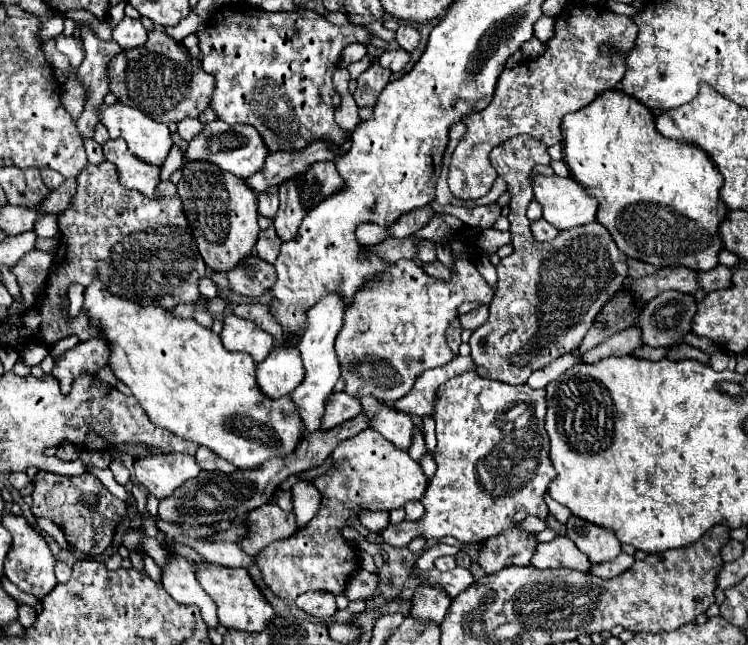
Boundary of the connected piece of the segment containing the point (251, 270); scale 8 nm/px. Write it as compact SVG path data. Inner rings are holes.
M258 256L246 258L246 262L240 262L226 276L234 292L250 298L262 296L274 284L274 278L276 278L274 266L268 262L262 262L262 258Z

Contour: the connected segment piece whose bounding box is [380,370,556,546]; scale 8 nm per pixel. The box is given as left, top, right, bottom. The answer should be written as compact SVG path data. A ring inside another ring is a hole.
M474 370L454 376L444 382L436 394L436 454L434 460L438 464L436 476L430 480L424 492L424 520L422 522L400 522L390 524L380 536L386 544L392 546L408 546L408 542L420 534L424 538L444 538L454 536L462 544L484 542L490 536L500 534L502 530L514 526L526 516L538 516L542 520L548 518L548 506L544 502L544 492L548 482L556 476L556 470L550 462L548 450L550 440L544 430L546 416L546 390L532 390L528 384L512 386L496 380L488 380L478 376Z

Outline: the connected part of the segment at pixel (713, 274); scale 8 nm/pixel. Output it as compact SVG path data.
M720 264L710 272L698 272L698 282L704 292L726 288L726 286L730 286L730 268Z

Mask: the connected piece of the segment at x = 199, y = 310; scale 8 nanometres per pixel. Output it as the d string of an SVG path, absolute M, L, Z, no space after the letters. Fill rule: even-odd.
M200 296L195 304L193 317L198 323L202 324L202 326L206 328L212 327L213 318L206 308L206 299L203 296Z

